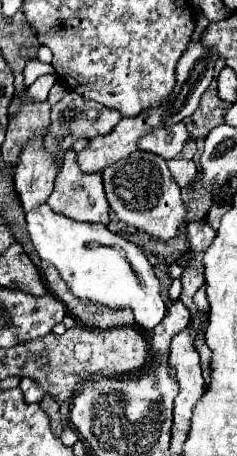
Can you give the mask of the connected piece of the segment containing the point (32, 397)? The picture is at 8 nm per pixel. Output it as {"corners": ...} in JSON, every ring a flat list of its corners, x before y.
{"corners":[[24,377,18,387,22,389,26,403,38,403,38,401,44,397,44,391,42,391,32,379,26,379,26,377]]}

